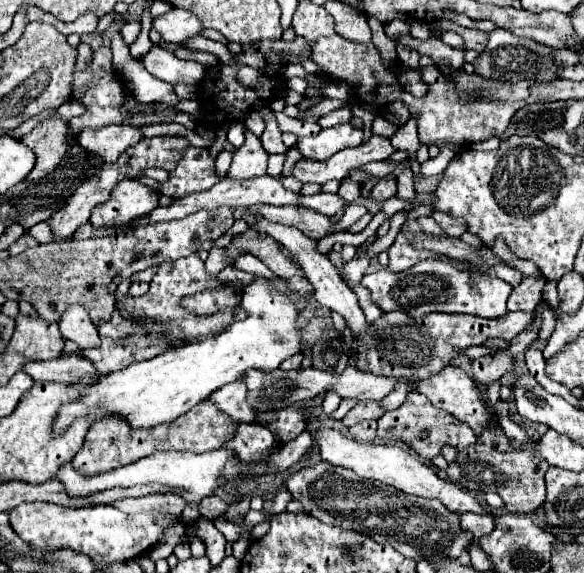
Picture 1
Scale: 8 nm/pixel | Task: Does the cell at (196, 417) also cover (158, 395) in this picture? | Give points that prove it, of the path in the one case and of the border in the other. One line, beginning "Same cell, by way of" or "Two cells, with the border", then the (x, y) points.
Two cells, with the border (138, 429), (148, 431), (148, 429), (160, 426), (161, 424), (174, 422), (177, 418), (189, 412), (193, 406), (207, 399)

